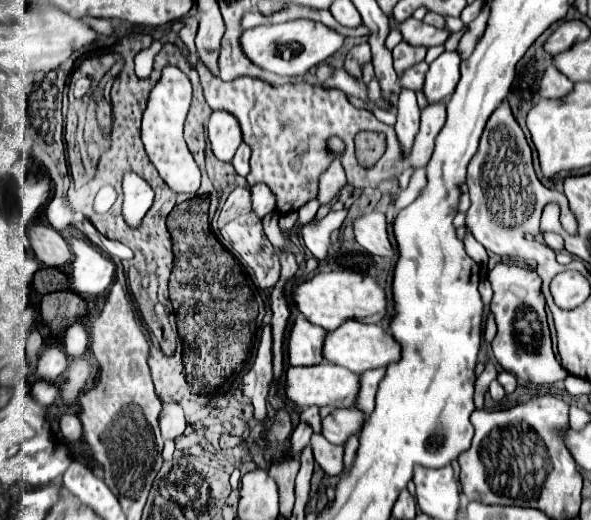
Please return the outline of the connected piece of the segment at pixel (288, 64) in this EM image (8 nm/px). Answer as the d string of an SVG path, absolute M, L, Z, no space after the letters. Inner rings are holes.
M291 20L275 26L257 26L245 30L241 36L243 54L253 62L261 64L261 68L275 70L279 76L305 76L309 68L317 66L319 62L333 56L343 46L343 36L333 28L327 28L321 22L313 20ZM295 44L295 46L287 46Z

